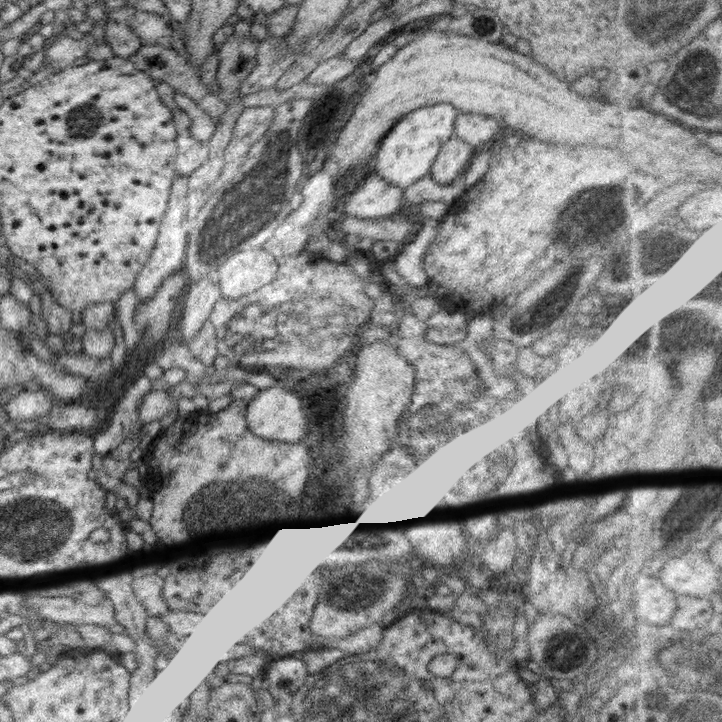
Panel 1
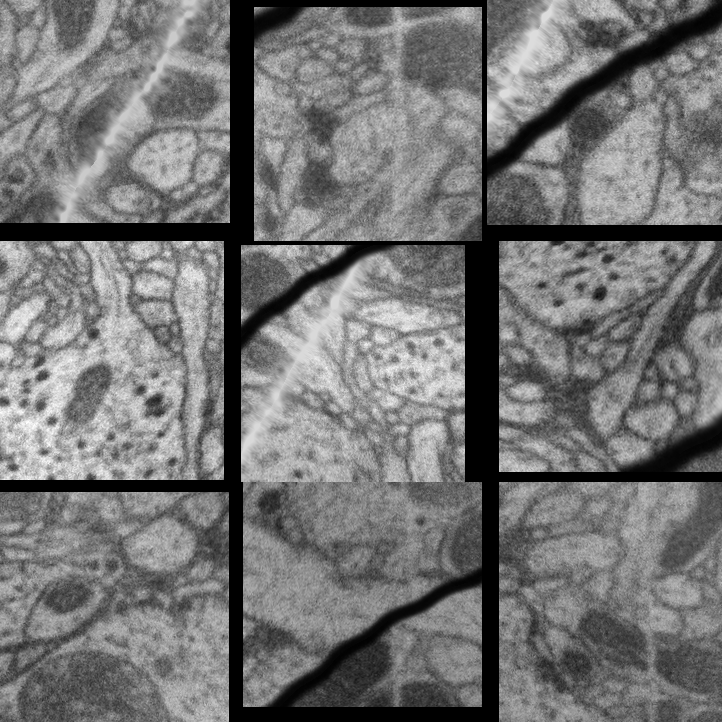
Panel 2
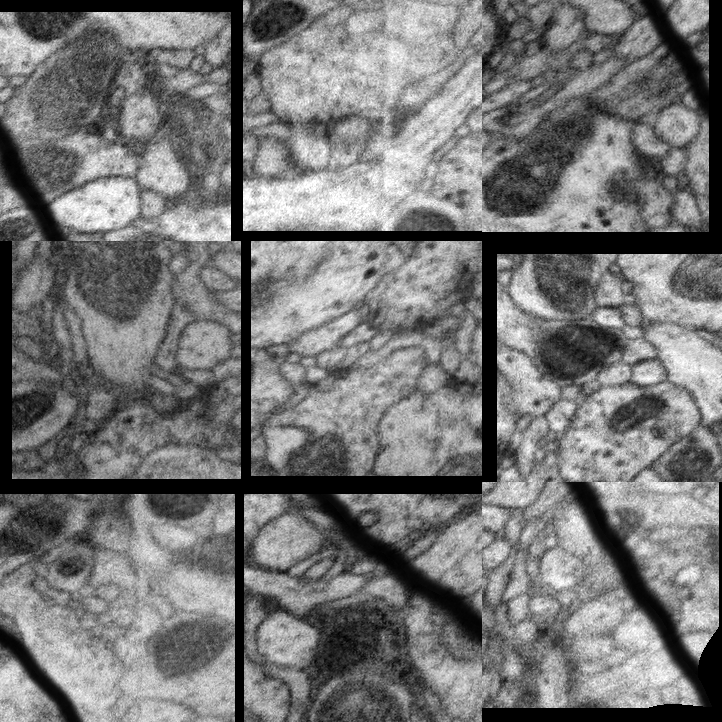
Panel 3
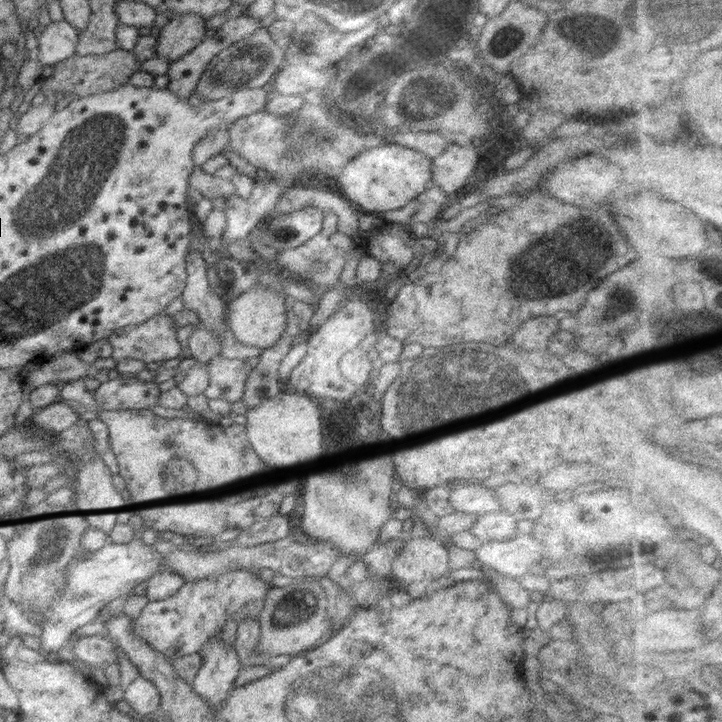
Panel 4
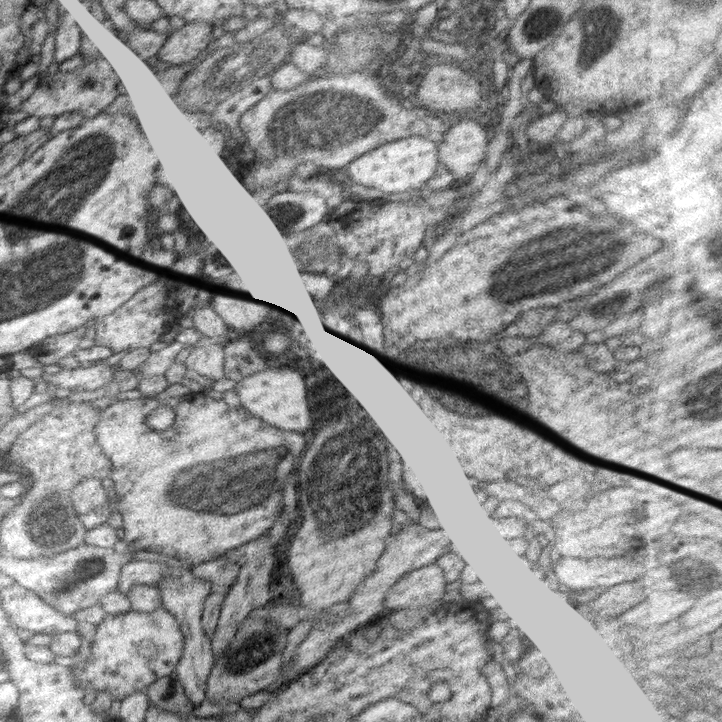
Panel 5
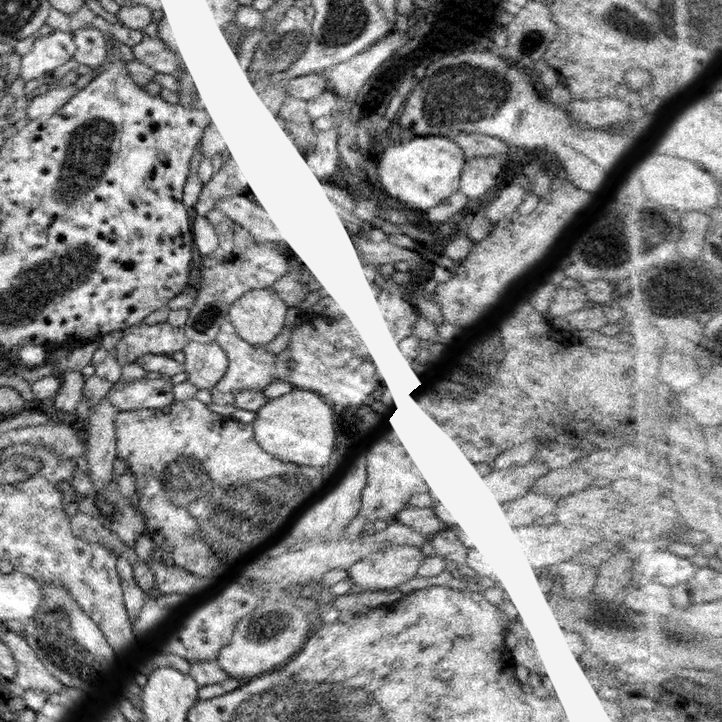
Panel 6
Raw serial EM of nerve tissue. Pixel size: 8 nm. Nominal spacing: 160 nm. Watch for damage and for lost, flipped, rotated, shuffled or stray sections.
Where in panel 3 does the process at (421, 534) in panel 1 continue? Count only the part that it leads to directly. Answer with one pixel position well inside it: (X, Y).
(206, 342)

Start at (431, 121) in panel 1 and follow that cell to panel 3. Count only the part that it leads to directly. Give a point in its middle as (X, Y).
(106, 204)

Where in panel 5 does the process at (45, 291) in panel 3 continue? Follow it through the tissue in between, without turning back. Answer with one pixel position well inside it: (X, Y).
(250, 590)

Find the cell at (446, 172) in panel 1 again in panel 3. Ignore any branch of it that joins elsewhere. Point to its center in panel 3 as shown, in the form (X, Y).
(159, 170)

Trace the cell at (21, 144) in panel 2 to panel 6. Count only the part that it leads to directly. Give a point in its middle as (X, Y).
(236, 179)

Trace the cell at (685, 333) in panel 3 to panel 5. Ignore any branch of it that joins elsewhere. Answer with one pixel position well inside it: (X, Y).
(182, 594)

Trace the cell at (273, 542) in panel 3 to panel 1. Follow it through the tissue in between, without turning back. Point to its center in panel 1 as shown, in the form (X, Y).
(242, 274)

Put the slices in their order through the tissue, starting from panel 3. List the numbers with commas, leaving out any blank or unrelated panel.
3, 5, 4, 6, 2, 1

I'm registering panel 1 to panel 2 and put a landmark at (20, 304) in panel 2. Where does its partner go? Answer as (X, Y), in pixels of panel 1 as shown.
(3, 41)

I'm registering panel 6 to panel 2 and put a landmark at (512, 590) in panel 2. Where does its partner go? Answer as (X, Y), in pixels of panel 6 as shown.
(473, 592)

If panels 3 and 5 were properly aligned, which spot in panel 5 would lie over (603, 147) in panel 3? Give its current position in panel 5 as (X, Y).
(100, 192)

